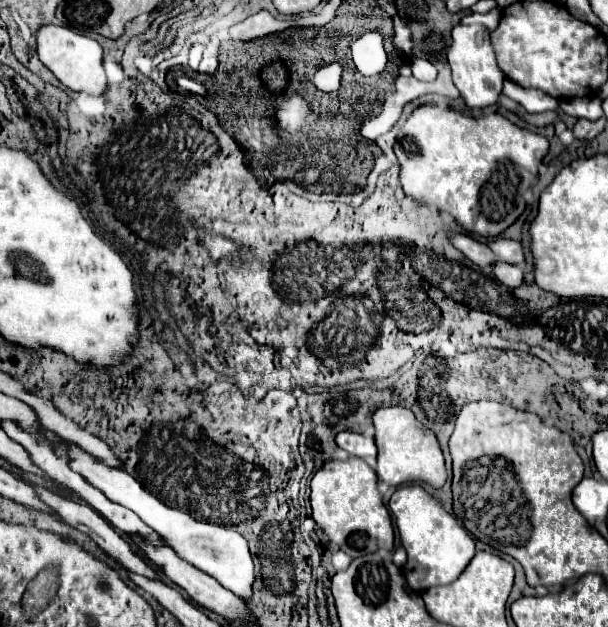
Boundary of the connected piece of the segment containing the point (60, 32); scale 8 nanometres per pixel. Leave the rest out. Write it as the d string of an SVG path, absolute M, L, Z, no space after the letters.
M43 25L35 33L37 55L41 63L71 91L85 91L89 95L103 95L107 89L107 77L103 69L103 49L95 39L79 35L69 27Z

